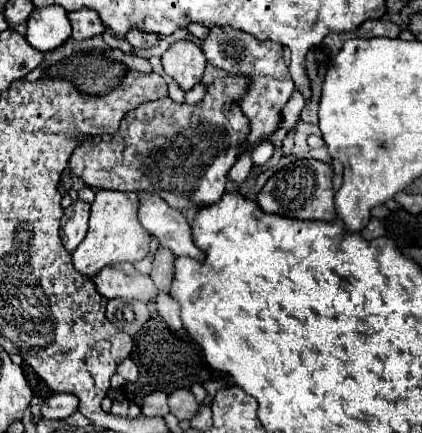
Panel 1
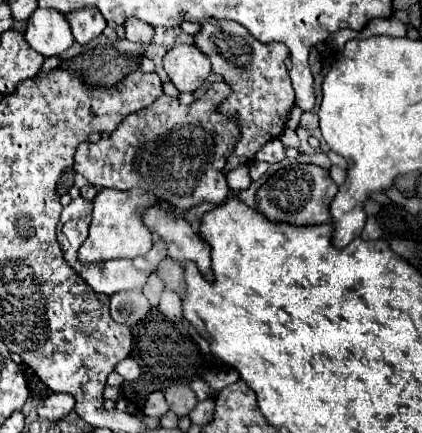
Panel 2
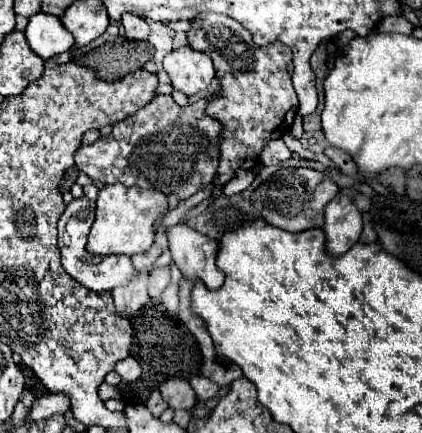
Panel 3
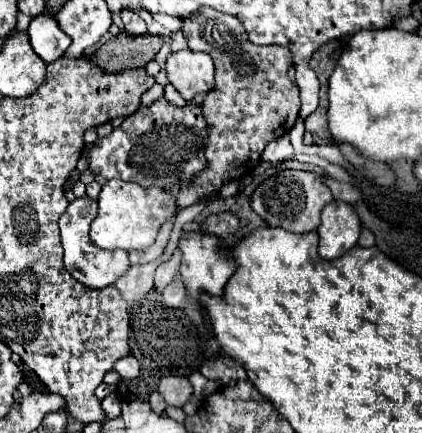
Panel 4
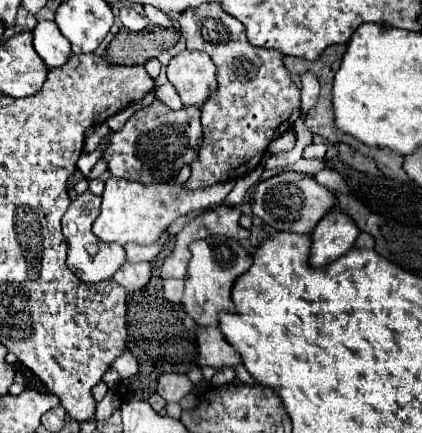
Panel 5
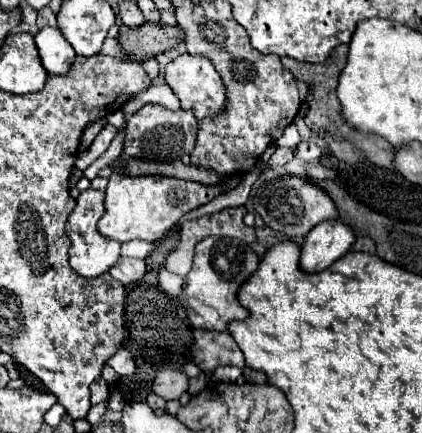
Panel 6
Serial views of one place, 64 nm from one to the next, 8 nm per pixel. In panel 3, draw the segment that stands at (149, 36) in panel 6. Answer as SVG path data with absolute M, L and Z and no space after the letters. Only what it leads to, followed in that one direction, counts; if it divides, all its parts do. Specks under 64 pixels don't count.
M122 42L122 44L104 44L96 50L82 52L72 48L72 62L90 68L104 82L120 80L126 74L140 70L144 62L152 58L152 46L148 42Z

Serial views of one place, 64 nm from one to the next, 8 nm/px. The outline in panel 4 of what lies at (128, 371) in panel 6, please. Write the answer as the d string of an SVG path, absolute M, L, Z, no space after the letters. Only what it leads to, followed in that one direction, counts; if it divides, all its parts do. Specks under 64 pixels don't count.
M126 356L126 358L120 358L116 364L114 364L114 370L122 376L122 378L136 378L140 374L140 364L134 356Z

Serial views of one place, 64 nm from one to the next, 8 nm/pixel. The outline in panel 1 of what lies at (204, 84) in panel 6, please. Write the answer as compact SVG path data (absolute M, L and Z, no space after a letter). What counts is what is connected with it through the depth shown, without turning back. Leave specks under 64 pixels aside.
M176 40L162 54L162 66L168 76L172 76L182 90L190 90L202 80L206 56L202 48L190 40Z

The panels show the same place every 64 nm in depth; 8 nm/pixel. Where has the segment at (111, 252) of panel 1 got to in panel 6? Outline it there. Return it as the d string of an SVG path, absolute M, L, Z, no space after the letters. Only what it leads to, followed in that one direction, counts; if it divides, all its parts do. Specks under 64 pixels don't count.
M112 174L106 188L104 200L104 216L98 220L98 232L106 238L128 242L128 240L144 240L156 242L160 240L184 214L208 204L220 194L226 194L238 186L240 178L228 178L228 182L220 182L214 186L204 186L200 182L178 180L178 178L164 178L164 176L124 176Z

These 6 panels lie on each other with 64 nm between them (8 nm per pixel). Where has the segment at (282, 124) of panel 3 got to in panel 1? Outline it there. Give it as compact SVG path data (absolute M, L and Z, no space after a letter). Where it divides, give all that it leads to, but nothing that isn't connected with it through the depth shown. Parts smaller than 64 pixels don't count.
M212 28L210 36L202 44L202 50L210 64L224 68L230 74L246 74L252 80L252 88L248 90L246 98L240 102L244 114L250 118L252 124L252 134L246 144L254 144L260 138L274 134L282 118L282 106L288 102L294 90L294 82L282 58L282 46L276 42L260 42L258 38L240 30Z

